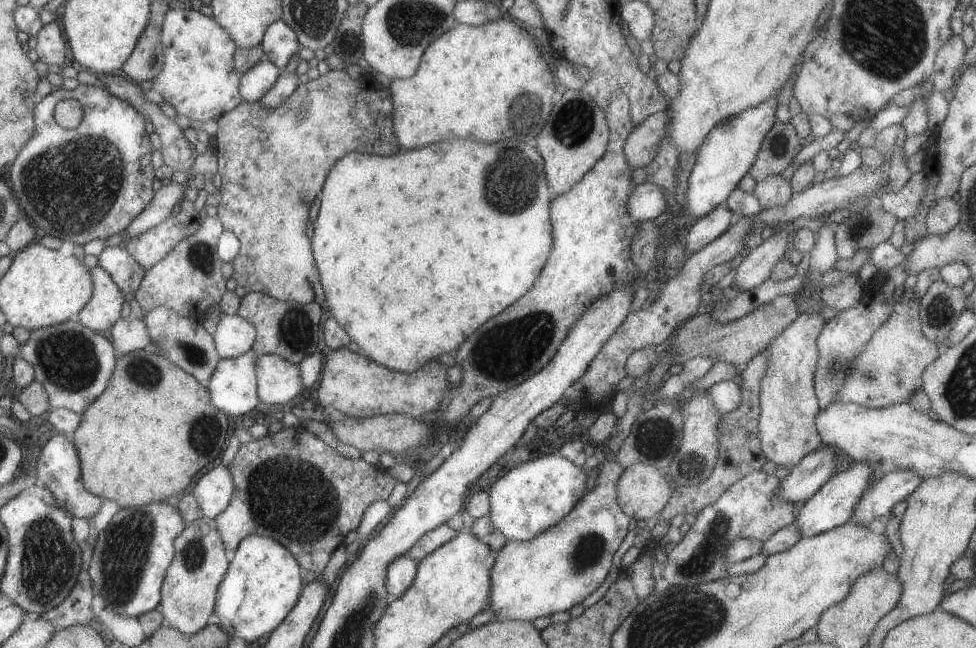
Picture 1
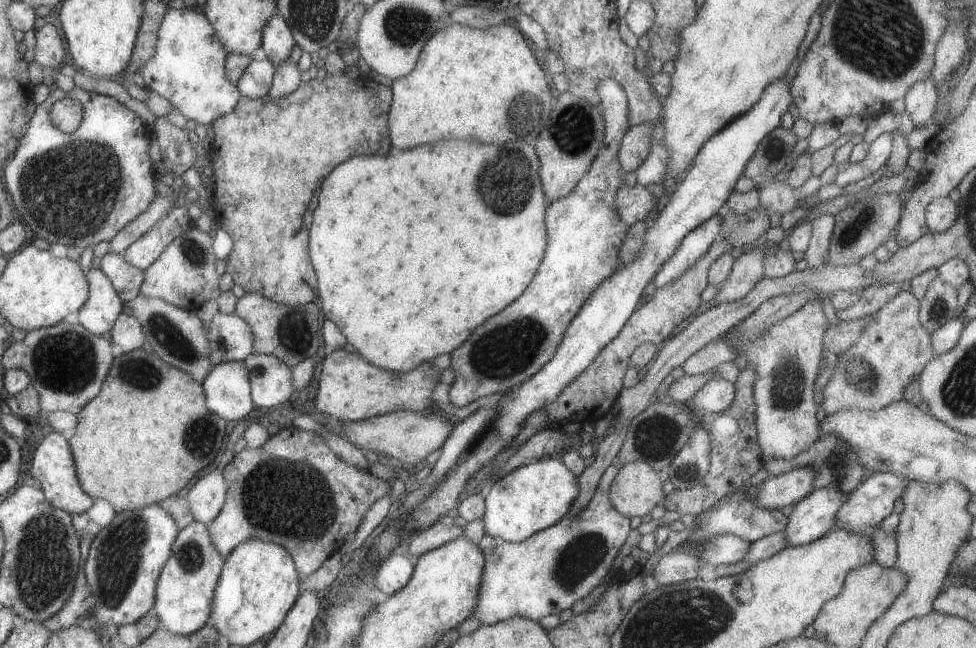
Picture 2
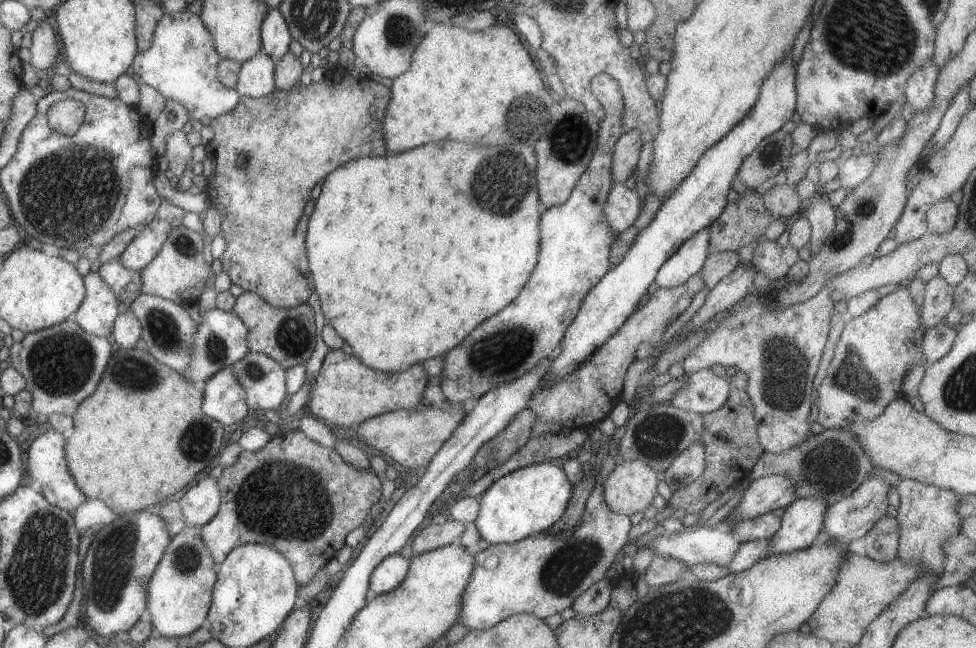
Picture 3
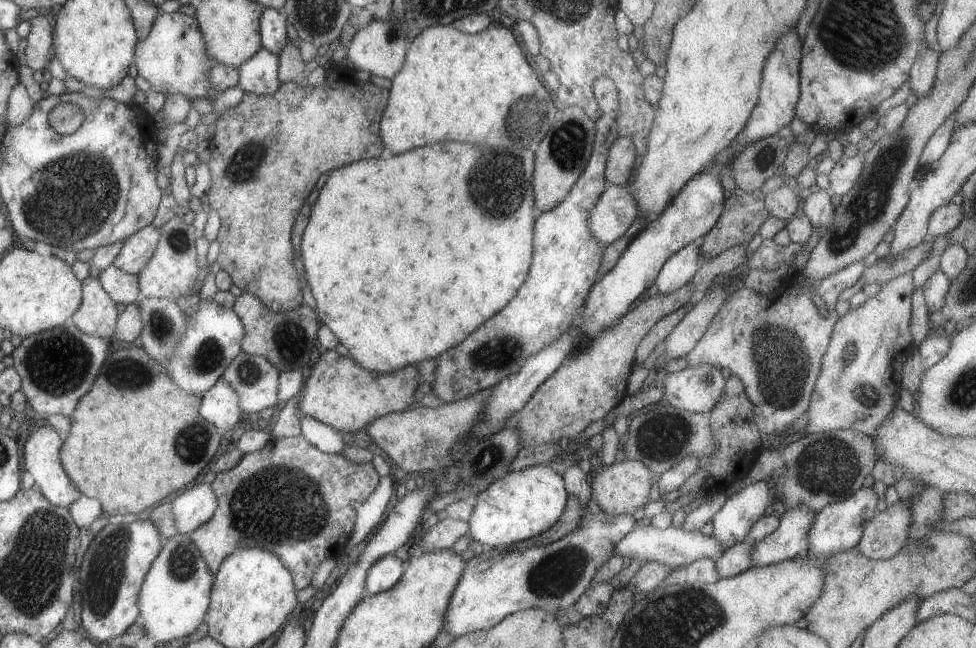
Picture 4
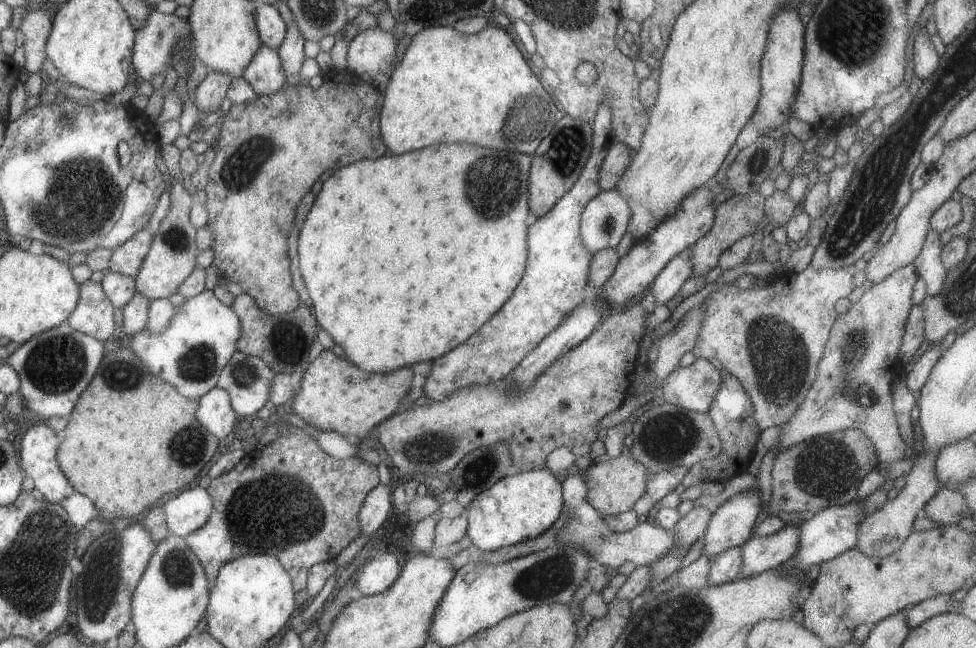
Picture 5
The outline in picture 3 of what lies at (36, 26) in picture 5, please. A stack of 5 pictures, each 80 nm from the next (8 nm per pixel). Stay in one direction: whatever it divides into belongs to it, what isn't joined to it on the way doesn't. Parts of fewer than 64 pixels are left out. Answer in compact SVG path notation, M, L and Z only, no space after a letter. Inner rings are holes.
M46 20L37 24L37 28L31 32L31 47L29 64L35 69L49 69L59 61L58 38L55 30L49 26Z

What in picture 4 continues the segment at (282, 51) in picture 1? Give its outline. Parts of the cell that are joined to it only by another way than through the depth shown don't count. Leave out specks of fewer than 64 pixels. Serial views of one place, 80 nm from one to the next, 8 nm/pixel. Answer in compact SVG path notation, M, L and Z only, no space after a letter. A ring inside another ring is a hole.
M263 7L258 21L261 47L278 56L288 40L285 28L285 18L277 9Z

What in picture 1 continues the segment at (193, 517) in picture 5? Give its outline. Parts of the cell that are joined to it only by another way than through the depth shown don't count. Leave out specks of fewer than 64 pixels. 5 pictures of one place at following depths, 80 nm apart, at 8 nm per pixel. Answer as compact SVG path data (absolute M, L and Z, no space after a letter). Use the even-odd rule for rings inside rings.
M218 465L205 472L191 490L191 496L197 502L201 518L215 519L229 503L233 482L227 467Z

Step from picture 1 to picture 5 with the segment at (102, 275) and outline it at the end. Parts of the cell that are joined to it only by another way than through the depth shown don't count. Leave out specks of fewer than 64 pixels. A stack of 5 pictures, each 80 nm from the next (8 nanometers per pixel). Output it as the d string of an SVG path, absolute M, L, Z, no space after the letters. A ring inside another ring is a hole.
M87 279L78 285L78 289L76 307L66 320L69 326L102 343L107 344L109 340L112 342L111 334L116 328L113 319L114 306L105 296L100 283Z

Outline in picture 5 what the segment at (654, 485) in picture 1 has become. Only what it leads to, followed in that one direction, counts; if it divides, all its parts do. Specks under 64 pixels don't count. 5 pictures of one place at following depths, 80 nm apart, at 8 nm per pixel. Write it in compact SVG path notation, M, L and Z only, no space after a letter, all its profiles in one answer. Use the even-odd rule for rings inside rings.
M621 456L606 461L593 461L585 470L587 502L599 514L617 516L631 510L635 501L644 493L648 472L631 456Z

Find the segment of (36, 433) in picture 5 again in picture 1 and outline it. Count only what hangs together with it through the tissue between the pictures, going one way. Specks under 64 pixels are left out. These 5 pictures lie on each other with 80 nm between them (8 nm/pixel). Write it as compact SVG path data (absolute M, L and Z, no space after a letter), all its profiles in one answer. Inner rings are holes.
M60 433L49 438L42 446L35 465L35 477L39 478L45 484L45 488L51 492L55 504L72 517L87 519L91 518L95 512L99 512L99 504L102 499L99 496L93 496L83 488L79 458L77 458L75 448Z

